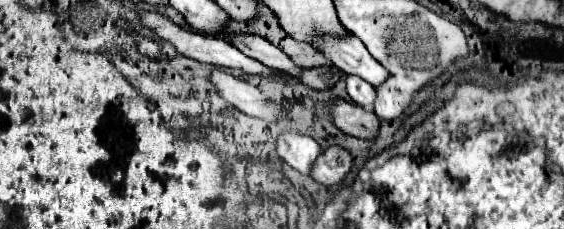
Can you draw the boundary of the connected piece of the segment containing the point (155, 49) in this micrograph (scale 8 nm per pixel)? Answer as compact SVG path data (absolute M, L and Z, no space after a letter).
M137 38L137 44L139 44L139 52L141 52L141 54L151 56L151 58L159 58L159 56L161 56L159 46L157 46L151 38Z

